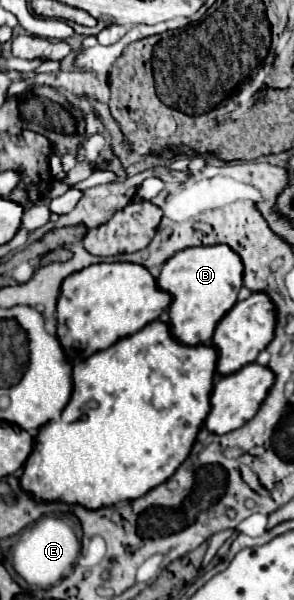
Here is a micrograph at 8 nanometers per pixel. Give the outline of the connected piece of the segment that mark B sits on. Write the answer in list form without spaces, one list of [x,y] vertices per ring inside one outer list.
[[[226,244],[186,248],[174,254],[160,272],[158,284],[162,290],[174,296],[170,304],[170,326],[172,334],[188,346],[206,344],[212,340],[216,324],[222,316],[236,304],[238,292],[242,288],[242,260]]]

